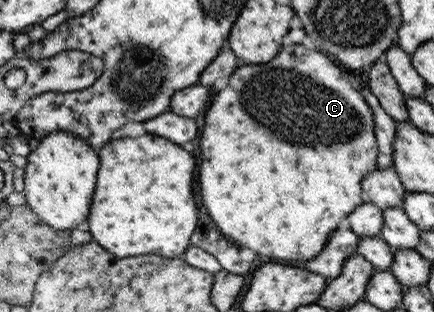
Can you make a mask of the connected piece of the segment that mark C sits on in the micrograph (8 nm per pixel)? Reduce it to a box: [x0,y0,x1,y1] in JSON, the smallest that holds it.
[198,45,378,260]

